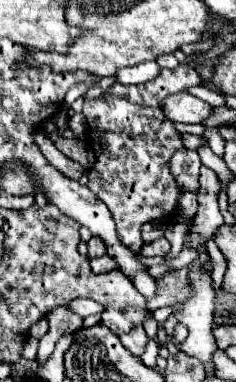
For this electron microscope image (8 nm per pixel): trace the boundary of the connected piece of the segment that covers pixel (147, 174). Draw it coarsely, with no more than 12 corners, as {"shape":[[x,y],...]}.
{"shape":[[189,63],[83,105],[87,187],[135,253],[181,197],[185,145],[163,101],[203,79]]}

